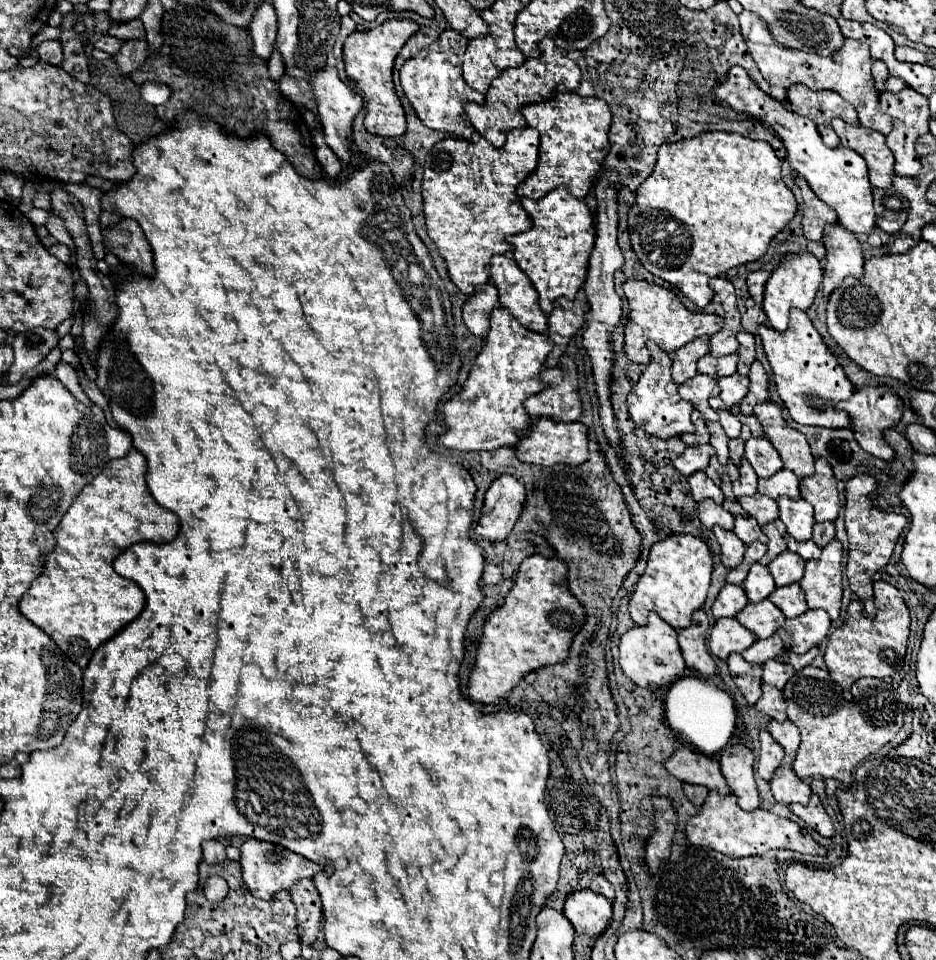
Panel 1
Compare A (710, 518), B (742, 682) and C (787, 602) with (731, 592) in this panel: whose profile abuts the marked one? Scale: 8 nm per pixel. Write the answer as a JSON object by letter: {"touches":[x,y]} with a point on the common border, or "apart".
{"A":"apart","B":"apart","C":"apart"}

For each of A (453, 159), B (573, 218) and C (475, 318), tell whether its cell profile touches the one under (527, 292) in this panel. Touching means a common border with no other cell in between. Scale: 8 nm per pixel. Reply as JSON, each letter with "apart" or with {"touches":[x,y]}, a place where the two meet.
{"A":{"touches":[490,260]},"B":{"touches":[530,283]},"C":{"touches":[493,284]}}

